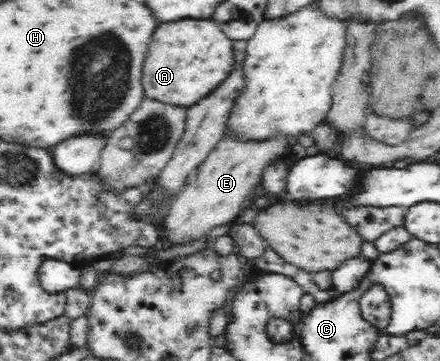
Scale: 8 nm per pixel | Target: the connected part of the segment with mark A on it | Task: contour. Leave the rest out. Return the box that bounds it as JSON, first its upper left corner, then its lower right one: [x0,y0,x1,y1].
[144,20,236,106]

